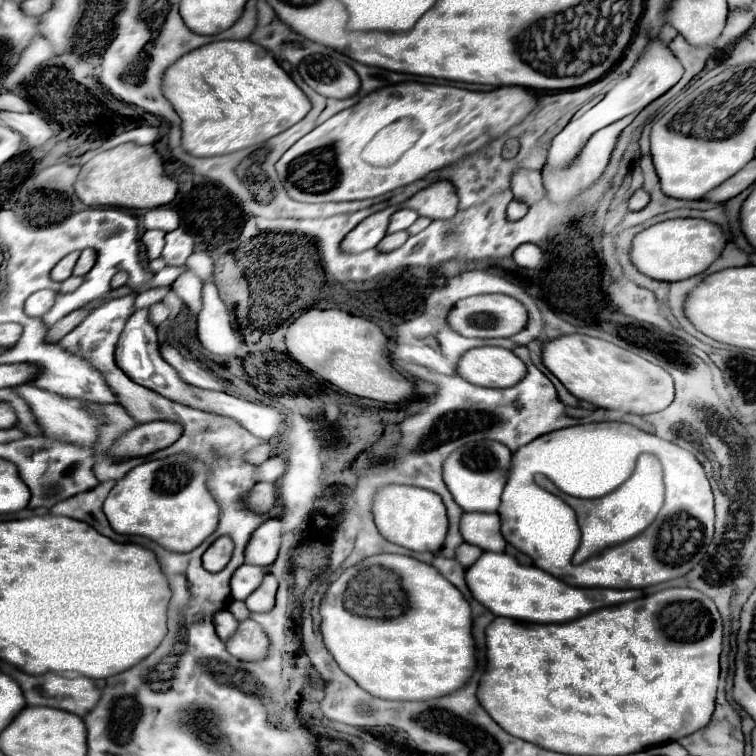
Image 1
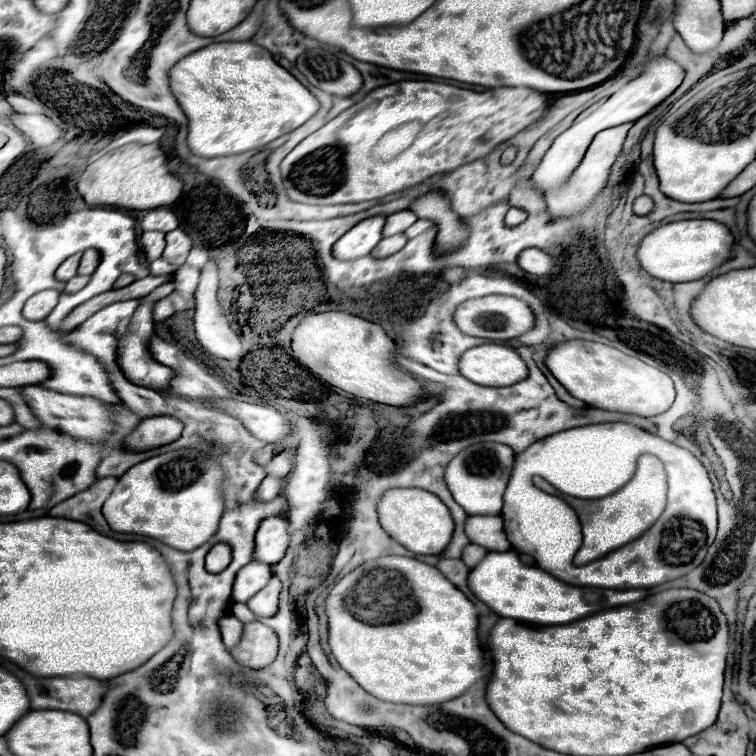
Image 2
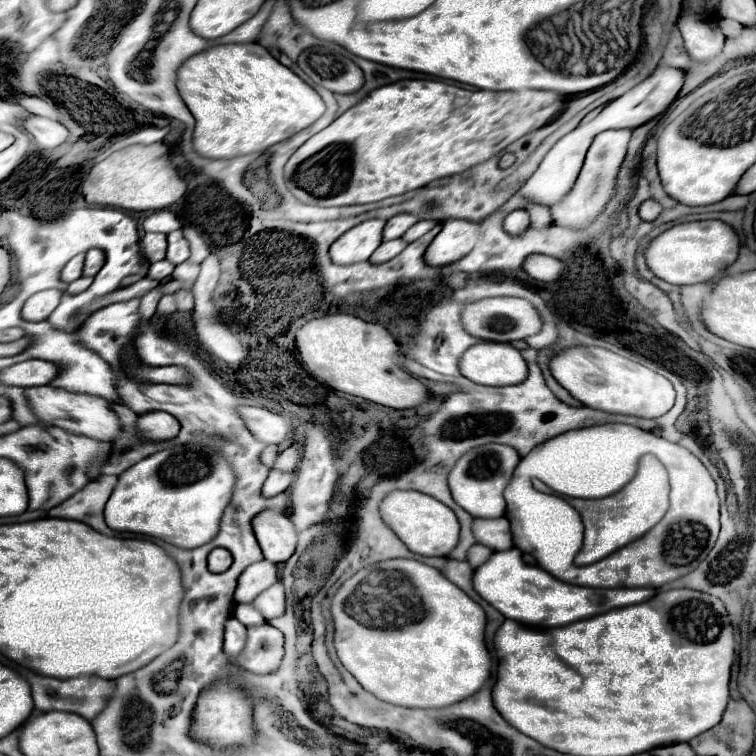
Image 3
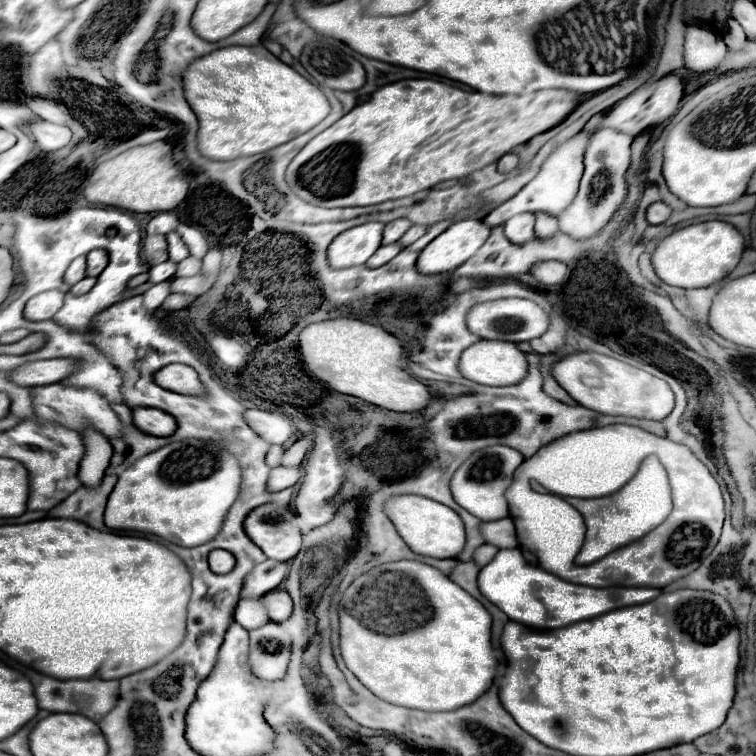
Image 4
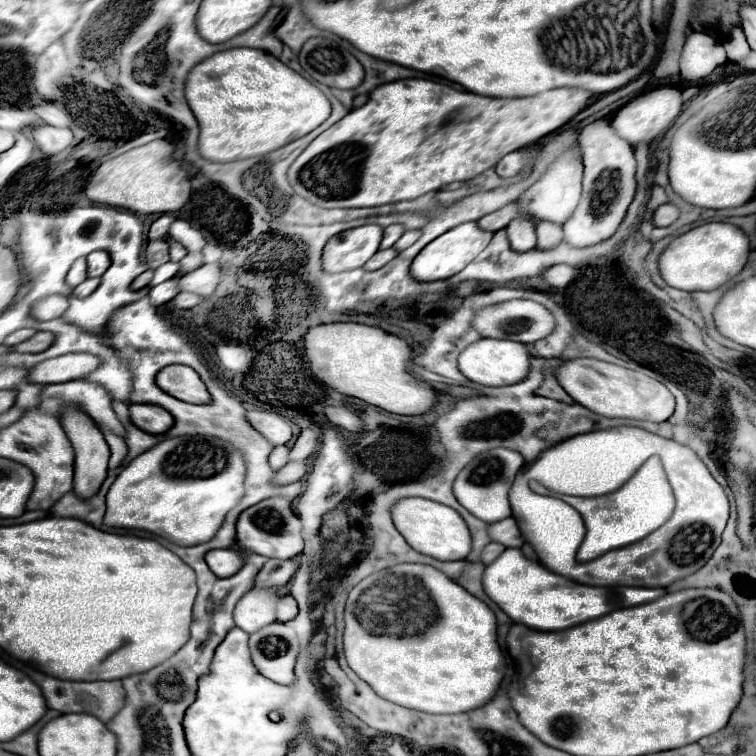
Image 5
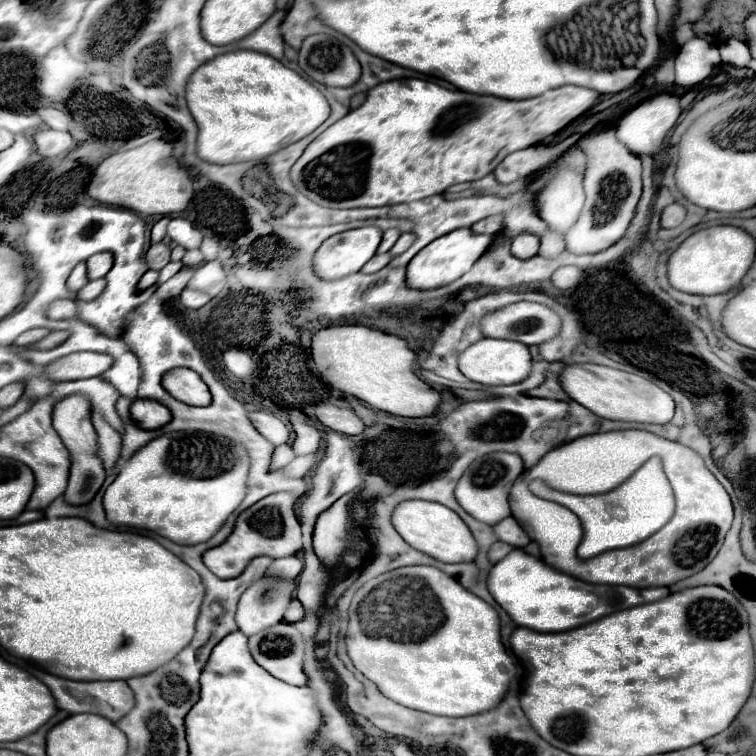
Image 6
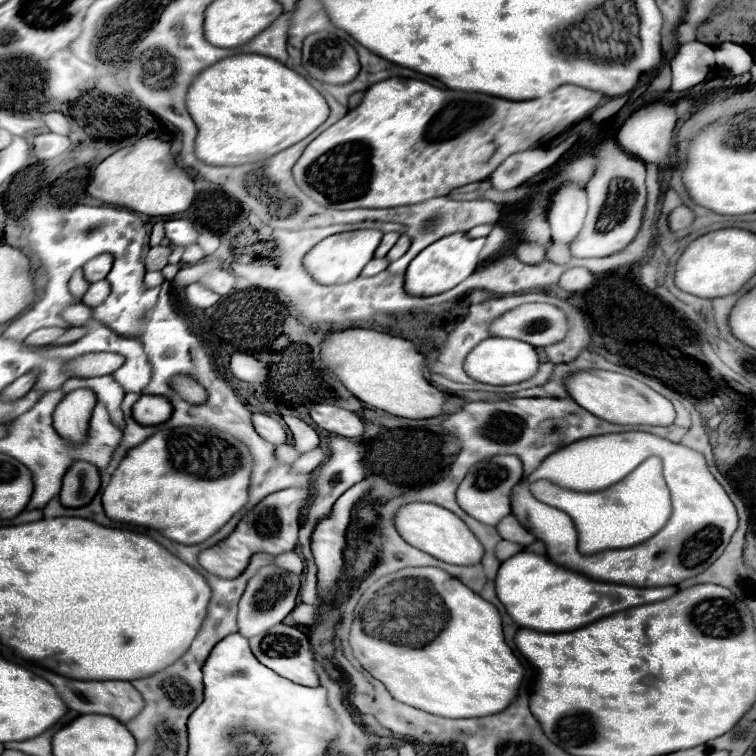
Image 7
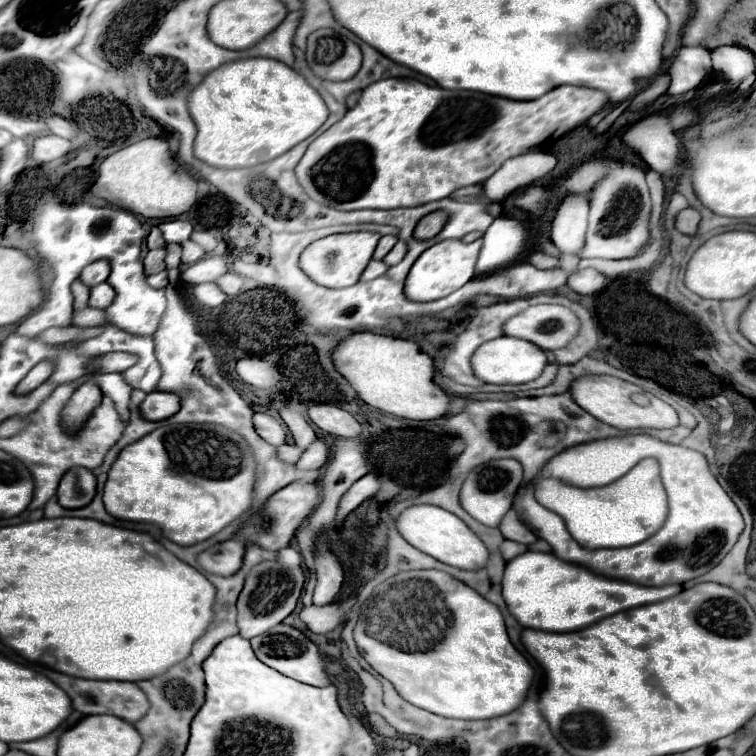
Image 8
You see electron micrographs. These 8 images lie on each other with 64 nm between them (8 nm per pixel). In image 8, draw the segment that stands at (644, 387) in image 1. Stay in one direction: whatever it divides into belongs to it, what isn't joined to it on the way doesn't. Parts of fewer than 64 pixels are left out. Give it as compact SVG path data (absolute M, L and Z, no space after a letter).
M584 376L572 382L570 394L578 406L590 412L594 418L618 428L618 430L636 430L636 428L676 428L678 414L676 410L652 394L636 394L636 386L612 376Z

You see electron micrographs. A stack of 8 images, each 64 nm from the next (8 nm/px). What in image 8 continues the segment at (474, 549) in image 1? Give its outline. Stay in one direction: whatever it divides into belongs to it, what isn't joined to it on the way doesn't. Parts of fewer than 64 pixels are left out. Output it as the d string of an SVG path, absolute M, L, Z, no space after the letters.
M504 540L502 546L500 546L500 552L504 556L504 560L512 560L514 556L520 556L522 552L526 552L528 546L524 544L518 544L518 542L512 542L512 540Z

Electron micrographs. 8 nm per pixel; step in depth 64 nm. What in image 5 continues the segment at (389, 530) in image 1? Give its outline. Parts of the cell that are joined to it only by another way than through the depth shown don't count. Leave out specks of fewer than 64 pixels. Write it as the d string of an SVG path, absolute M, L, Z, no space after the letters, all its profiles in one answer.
M404 498L392 506L392 522L396 530L404 536L404 540L420 554L428 554L436 560L466 560L470 554L470 530L462 516L438 502L430 502L426 498Z

